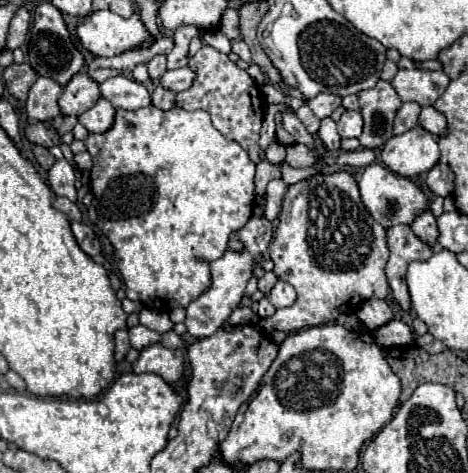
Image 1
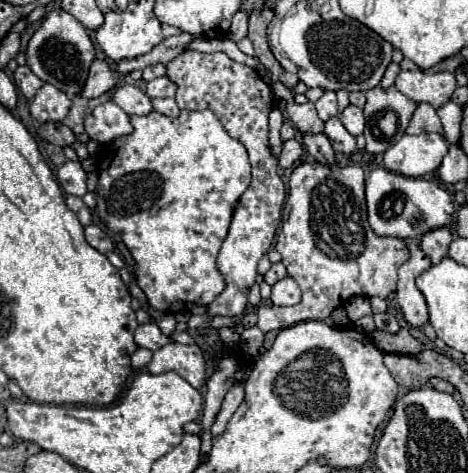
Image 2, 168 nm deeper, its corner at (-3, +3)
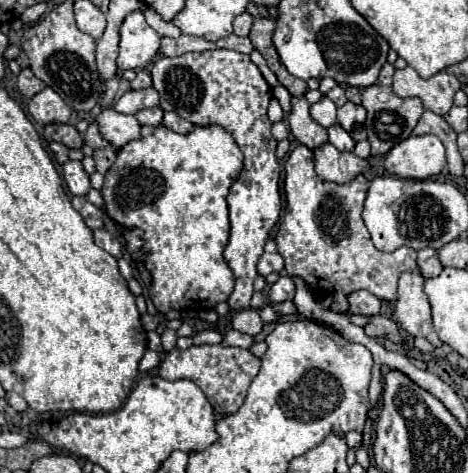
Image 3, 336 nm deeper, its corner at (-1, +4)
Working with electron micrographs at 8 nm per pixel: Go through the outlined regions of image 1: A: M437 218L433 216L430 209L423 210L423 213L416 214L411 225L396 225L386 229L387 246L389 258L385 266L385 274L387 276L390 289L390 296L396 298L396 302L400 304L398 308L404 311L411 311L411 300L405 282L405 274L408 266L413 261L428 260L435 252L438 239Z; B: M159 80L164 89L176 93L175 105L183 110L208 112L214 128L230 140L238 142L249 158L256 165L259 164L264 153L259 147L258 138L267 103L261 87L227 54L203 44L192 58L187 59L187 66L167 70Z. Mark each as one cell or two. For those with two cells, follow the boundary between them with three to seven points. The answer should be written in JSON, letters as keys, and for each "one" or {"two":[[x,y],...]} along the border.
{"A":{"two":[[410,225],[409,228],[418,237],[434,248]]},"B":{"two":[[187,64],[195,73],[195,77],[187,89],[176,93]]}}

